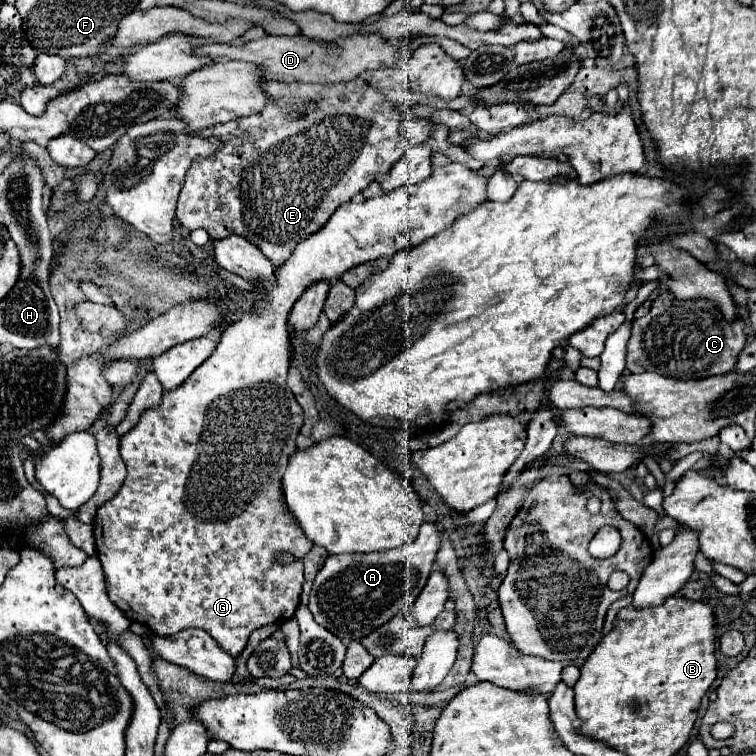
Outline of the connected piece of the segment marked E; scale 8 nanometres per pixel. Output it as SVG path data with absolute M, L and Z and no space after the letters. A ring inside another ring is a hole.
M396 67L364 71L358 79L330 85L262 81L262 91L270 97L264 111L194 133L200 137L218 137L222 149L218 149L214 157L194 159L180 191L176 217L188 231L206 229L210 239L222 239L230 233L240 235L280 267L294 247L304 237L322 229L342 203L350 201L380 175L388 173L406 149L430 139L436 125L430 117L416 115L410 109L396 109L400 99L394 87L406 83L406 79L402 69ZM308 103L314 103L314 109L302 115Z

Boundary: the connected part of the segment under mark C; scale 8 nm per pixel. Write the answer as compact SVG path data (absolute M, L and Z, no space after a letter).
M662 291L654 299L650 313L642 319L636 319L632 325L626 369L630 373L656 371L674 379L702 379L710 375L722 375L734 369L744 345L746 333L742 319L728 321L720 315L718 305L708 299L678 301L670 291Z

